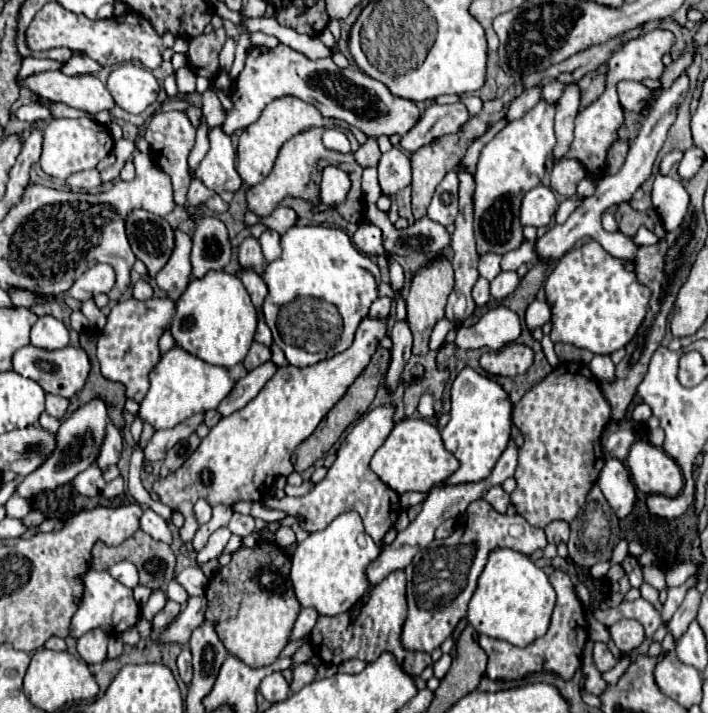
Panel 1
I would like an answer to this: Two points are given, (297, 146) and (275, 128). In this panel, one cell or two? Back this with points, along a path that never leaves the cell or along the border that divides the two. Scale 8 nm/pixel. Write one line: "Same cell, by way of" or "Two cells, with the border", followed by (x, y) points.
Two cells, with the border (248, 187), (257, 185), (268, 177), (279, 150), (288, 139), (312, 127), (323, 126), (325, 128)

